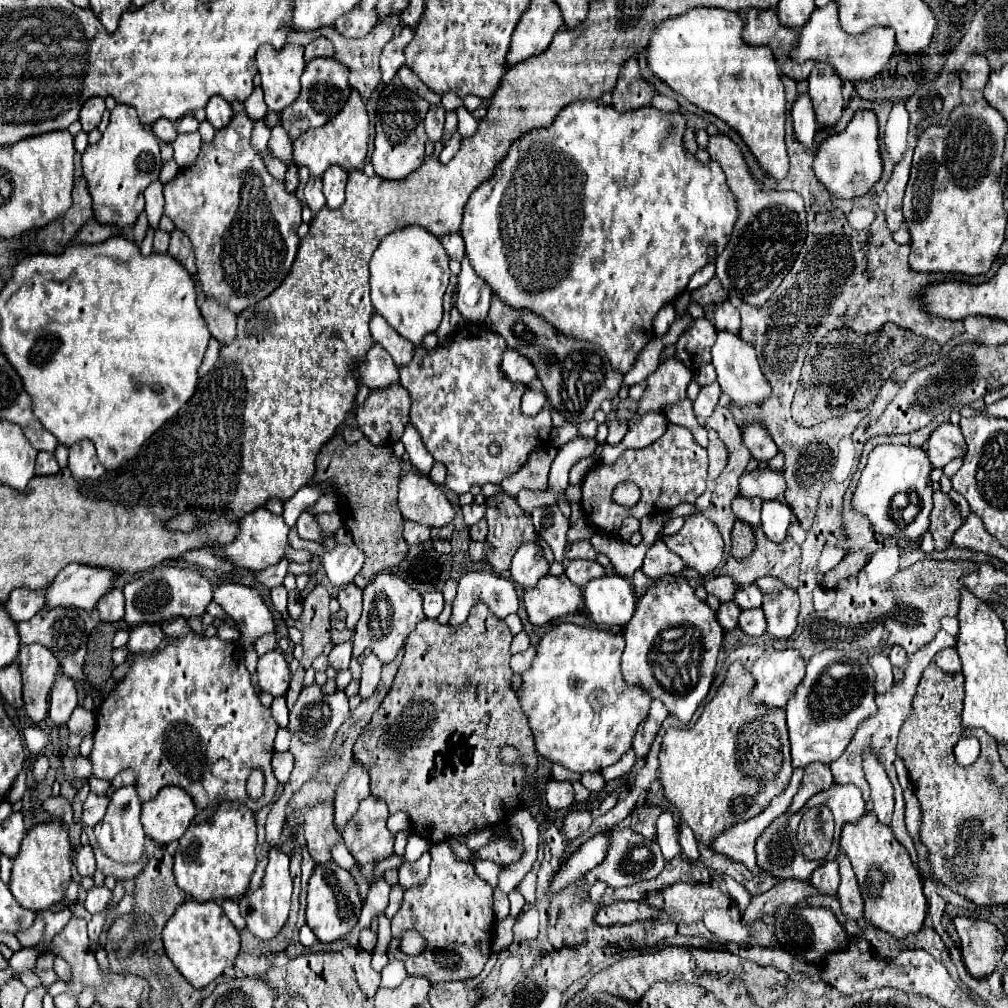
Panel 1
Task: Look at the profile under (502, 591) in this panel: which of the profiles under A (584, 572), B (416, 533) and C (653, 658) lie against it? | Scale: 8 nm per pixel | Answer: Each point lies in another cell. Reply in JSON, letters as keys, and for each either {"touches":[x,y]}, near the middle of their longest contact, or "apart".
{"A":"apart","B":"apart","C":"apart"}

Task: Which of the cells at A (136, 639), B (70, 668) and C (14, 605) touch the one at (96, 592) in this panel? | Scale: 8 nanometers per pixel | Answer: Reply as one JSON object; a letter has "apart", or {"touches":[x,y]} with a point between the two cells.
{"A":"apart","B":{"touches":[60,607]},"C":{"touches":[44,599]}}

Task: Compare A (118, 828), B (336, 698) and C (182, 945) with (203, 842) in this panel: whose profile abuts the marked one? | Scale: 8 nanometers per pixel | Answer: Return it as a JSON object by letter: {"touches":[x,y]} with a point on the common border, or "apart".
{"A":"apart","B":{"touches":[254,870]},"C":{"touches":[202,902]}}

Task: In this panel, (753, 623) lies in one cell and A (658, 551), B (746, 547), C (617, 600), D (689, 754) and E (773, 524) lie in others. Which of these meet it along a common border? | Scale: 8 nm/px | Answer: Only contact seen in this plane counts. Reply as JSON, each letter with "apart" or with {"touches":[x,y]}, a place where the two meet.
{"A":"apart","B":"apart","C":"apart","D":"apart","E":"apart"}

